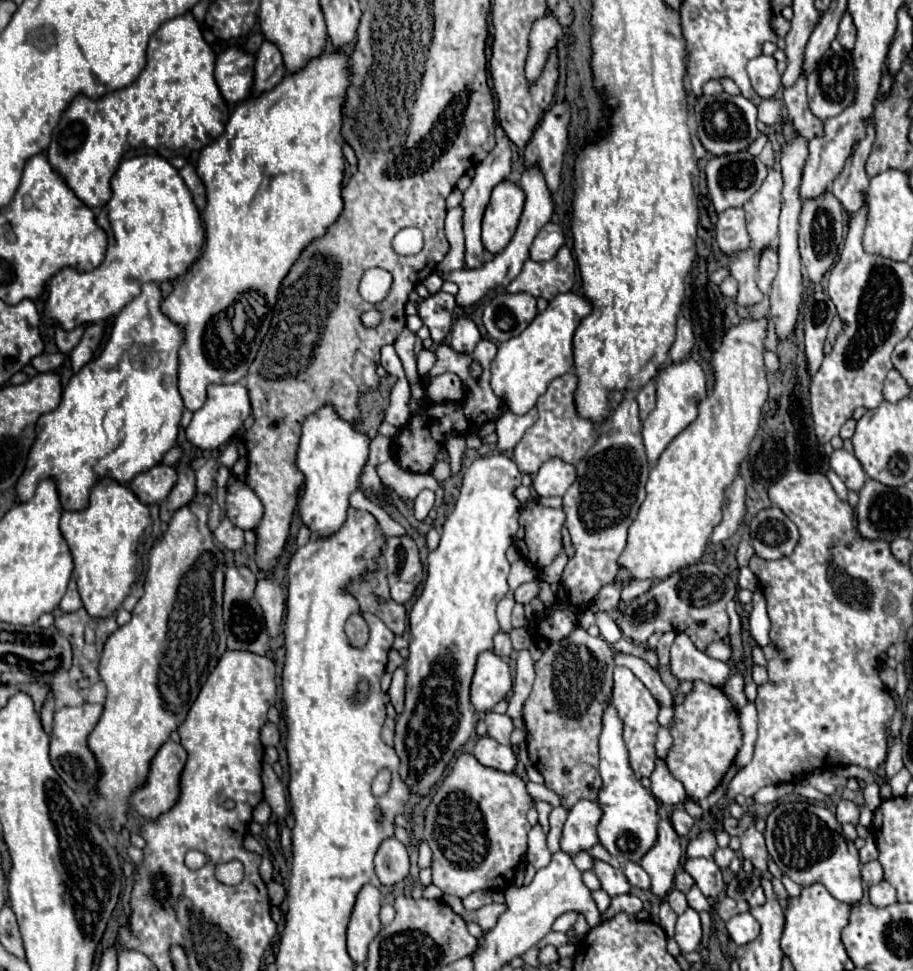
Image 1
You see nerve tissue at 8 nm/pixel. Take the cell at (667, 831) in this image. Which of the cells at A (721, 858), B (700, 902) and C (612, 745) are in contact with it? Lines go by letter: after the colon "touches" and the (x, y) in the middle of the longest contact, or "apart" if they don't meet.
A: apart
B: apart
C: touches (654, 842)

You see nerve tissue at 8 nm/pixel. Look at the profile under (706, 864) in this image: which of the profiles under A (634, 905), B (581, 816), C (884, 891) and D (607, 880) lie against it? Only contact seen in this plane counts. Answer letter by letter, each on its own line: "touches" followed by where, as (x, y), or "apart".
A: apart
B: apart
C: apart
D: apart

